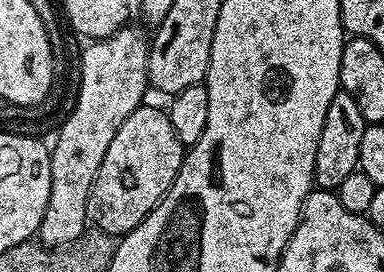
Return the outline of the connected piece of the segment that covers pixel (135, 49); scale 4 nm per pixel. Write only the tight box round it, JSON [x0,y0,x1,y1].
[39,25,149,247]

